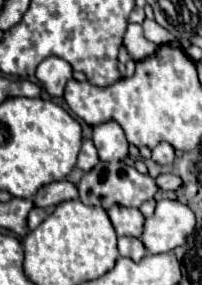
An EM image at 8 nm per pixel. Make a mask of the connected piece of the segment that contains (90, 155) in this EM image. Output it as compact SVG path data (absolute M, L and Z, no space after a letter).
M86 139L86 141L82 143L80 155L78 155L78 167L80 167L82 171L90 171L98 161L100 161L100 159L98 159L98 151L96 151L94 143L92 143L90 139Z

